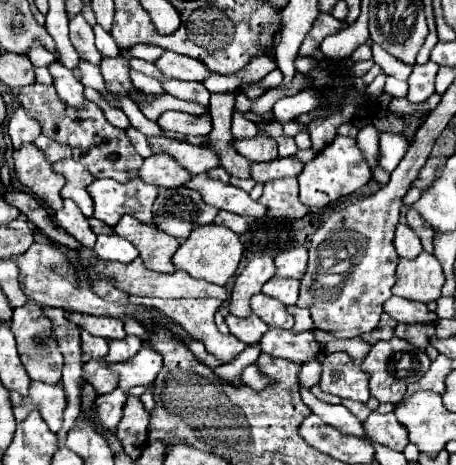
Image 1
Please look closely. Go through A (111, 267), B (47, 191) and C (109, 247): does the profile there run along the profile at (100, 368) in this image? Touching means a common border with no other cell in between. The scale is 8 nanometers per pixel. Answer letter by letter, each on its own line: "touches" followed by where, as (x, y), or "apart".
A: apart
B: apart
C: apart

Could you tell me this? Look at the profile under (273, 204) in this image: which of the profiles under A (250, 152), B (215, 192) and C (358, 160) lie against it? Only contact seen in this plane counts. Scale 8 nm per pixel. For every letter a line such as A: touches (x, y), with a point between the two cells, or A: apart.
A: apart
B: touches (264, 206)
C: touches (298, 196)

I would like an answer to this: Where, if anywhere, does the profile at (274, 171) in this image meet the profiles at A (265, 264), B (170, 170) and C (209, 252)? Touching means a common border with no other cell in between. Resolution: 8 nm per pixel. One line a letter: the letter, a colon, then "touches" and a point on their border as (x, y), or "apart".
A: apart
B: apart
C: apart

